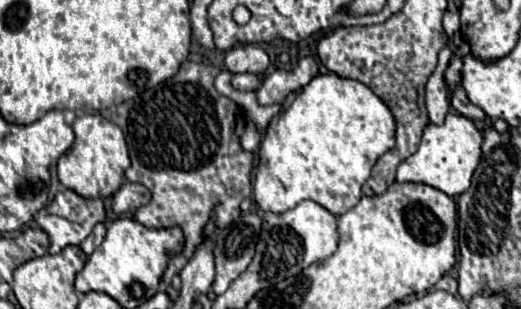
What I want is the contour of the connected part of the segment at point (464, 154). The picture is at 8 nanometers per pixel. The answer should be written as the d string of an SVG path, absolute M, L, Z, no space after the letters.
M448 113L444 125L430 123L424 129L418 151L400 163L396 181L426 183L434 189L440 189L442 193L446 193L450 197L458 197L458 195L466 193L466 189L470 187L472 173L478 167L480 157L482 157L482 149L480 149L482 141L484 141L484 135L474 125L474 121L470 121L462 115L456 115L456 113Z

